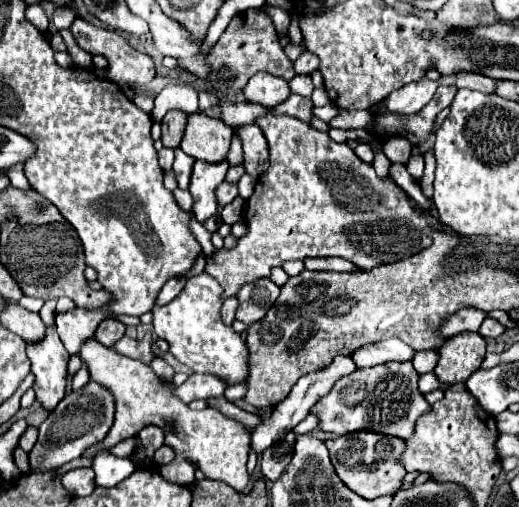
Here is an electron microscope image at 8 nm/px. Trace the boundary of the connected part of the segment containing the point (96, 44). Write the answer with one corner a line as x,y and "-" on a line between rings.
76,19
76,21
72,23
70,31
74,33
76,43
78,43
80,49
84,49
84,51
90,53
90,55
102,55
102,57
108,59
108,63
110,63
108,77
110,77
114,83
118,83
120,87
134,85
134,83
138,83
138,85
148,85
148,83
154,79
154,61
152,61
152,57
150,57
150,55
144,55
144,53
138,53
136,49
132,49
132,47
128,45
128,41
126,41
122,35
118,35
116,31
96,27
96,25
92,25
92,23
84,21
84,19

